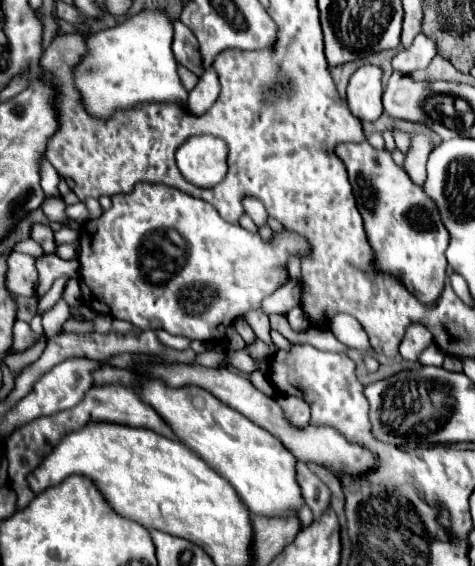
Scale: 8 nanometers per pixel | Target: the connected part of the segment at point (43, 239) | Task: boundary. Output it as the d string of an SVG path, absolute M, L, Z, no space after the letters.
M40 222L32 224L32 228L30 228L30 238L32 238L32 240L36 240L36 242L44 248L44 252L56 252L54 232L48 224L40 224Z

